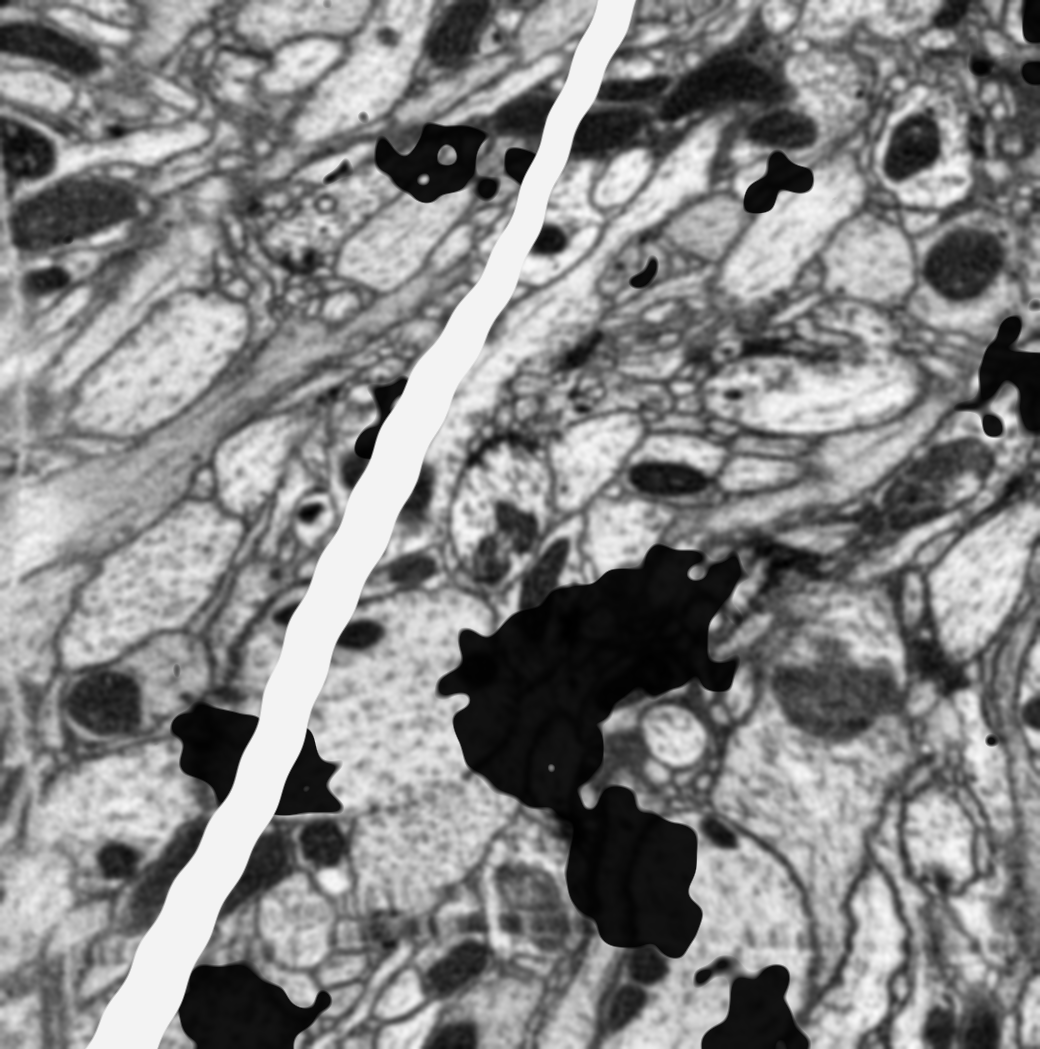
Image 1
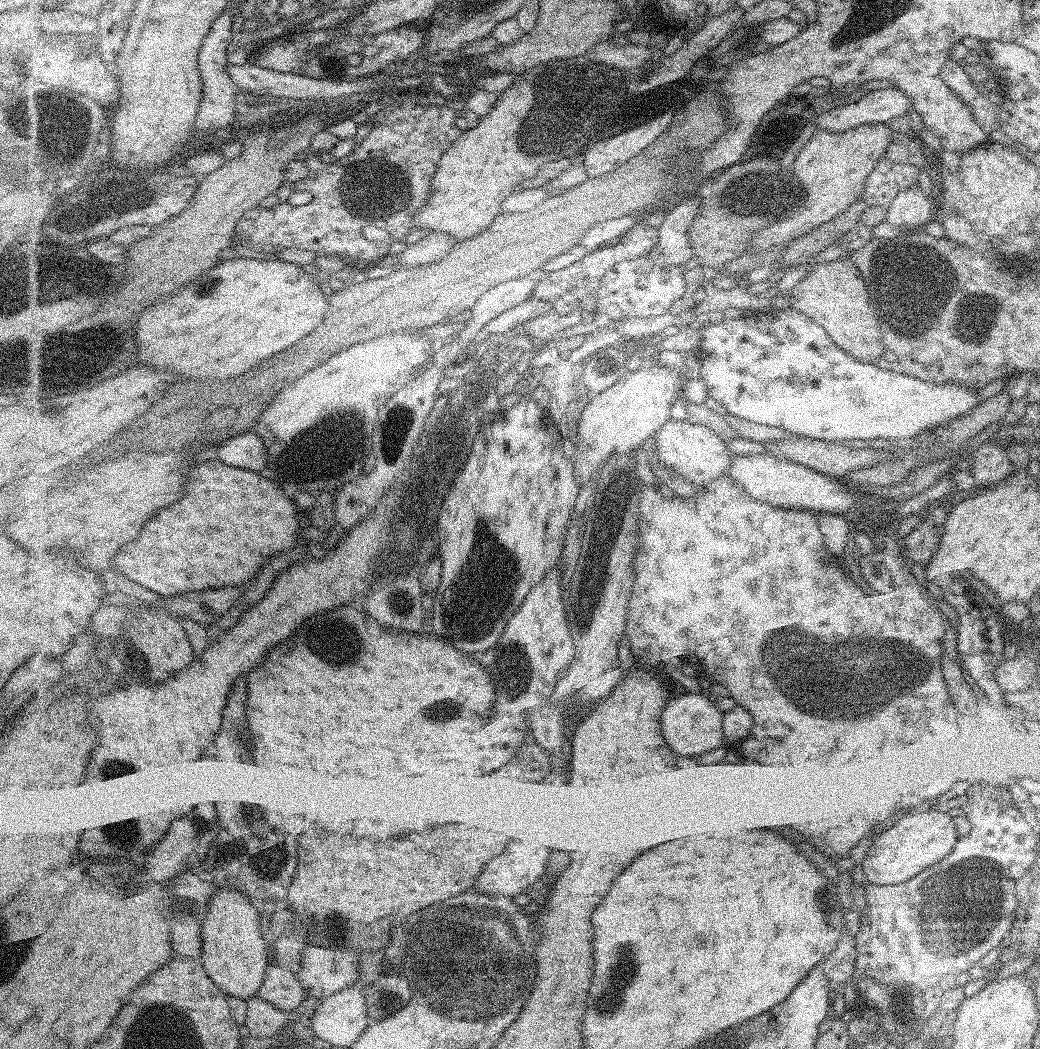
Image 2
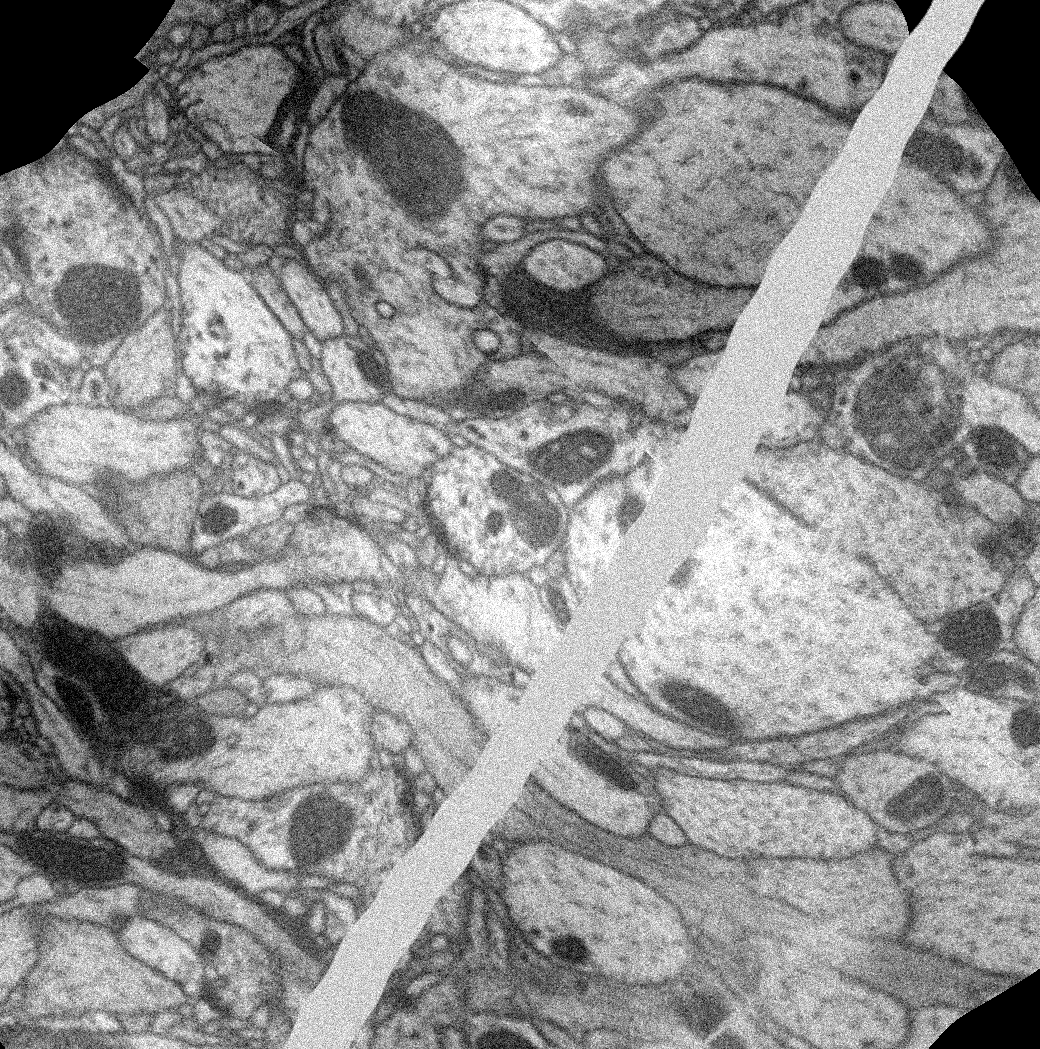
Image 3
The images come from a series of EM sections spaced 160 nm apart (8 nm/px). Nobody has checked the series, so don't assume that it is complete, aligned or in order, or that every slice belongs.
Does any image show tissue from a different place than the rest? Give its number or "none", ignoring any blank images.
none

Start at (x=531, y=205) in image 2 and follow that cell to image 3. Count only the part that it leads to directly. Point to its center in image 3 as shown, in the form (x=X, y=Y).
(x=279, y=686)

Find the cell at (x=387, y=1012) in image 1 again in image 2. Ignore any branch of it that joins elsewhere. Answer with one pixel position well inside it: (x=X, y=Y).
(x=341, y=1020)

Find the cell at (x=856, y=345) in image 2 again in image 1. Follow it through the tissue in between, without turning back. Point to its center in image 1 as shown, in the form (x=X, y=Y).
(x=871, y=258)

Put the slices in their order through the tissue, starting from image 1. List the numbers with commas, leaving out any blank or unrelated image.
1, 3, 2

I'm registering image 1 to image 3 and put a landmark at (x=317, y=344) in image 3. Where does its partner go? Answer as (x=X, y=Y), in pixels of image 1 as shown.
(x=740, y=448)

